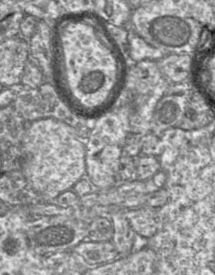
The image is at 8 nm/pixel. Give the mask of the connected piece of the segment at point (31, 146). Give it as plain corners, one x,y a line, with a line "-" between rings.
54,118
32,122
22,139
22,173
44,202
53,201
86,176
85,140
73,127

